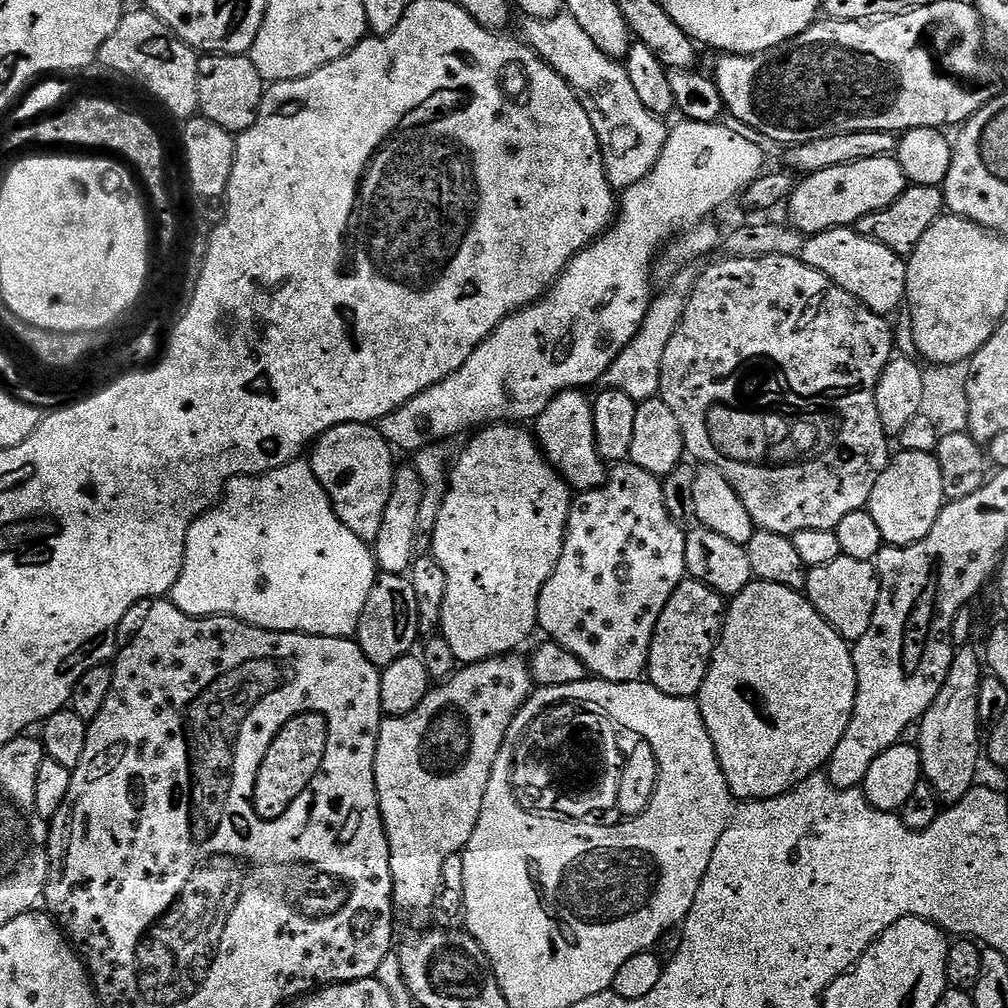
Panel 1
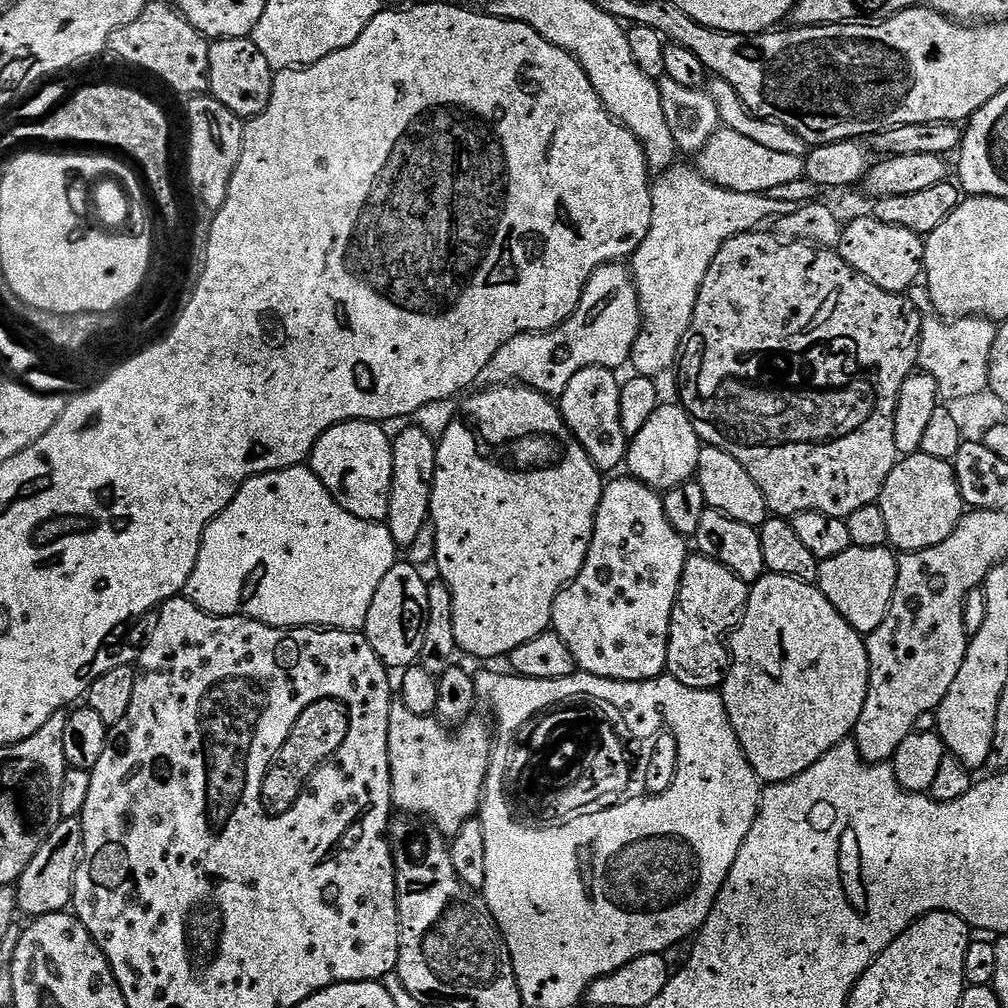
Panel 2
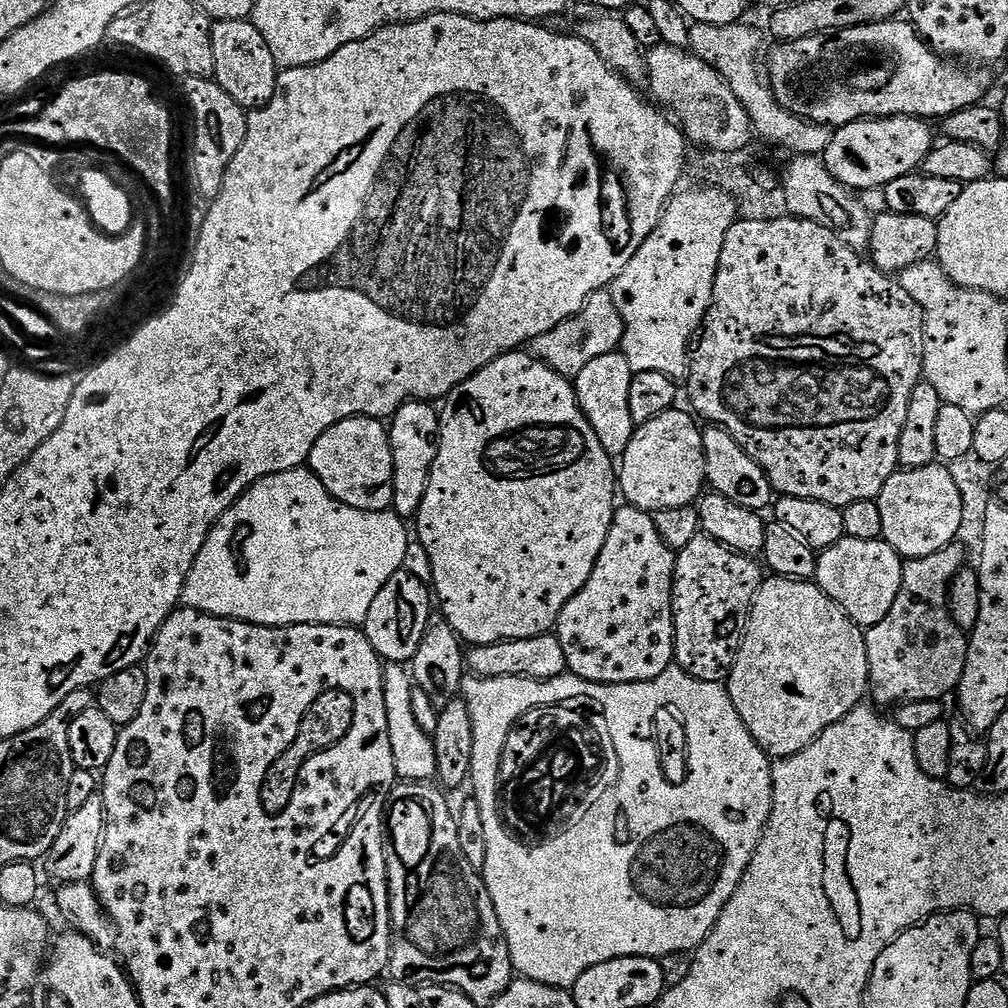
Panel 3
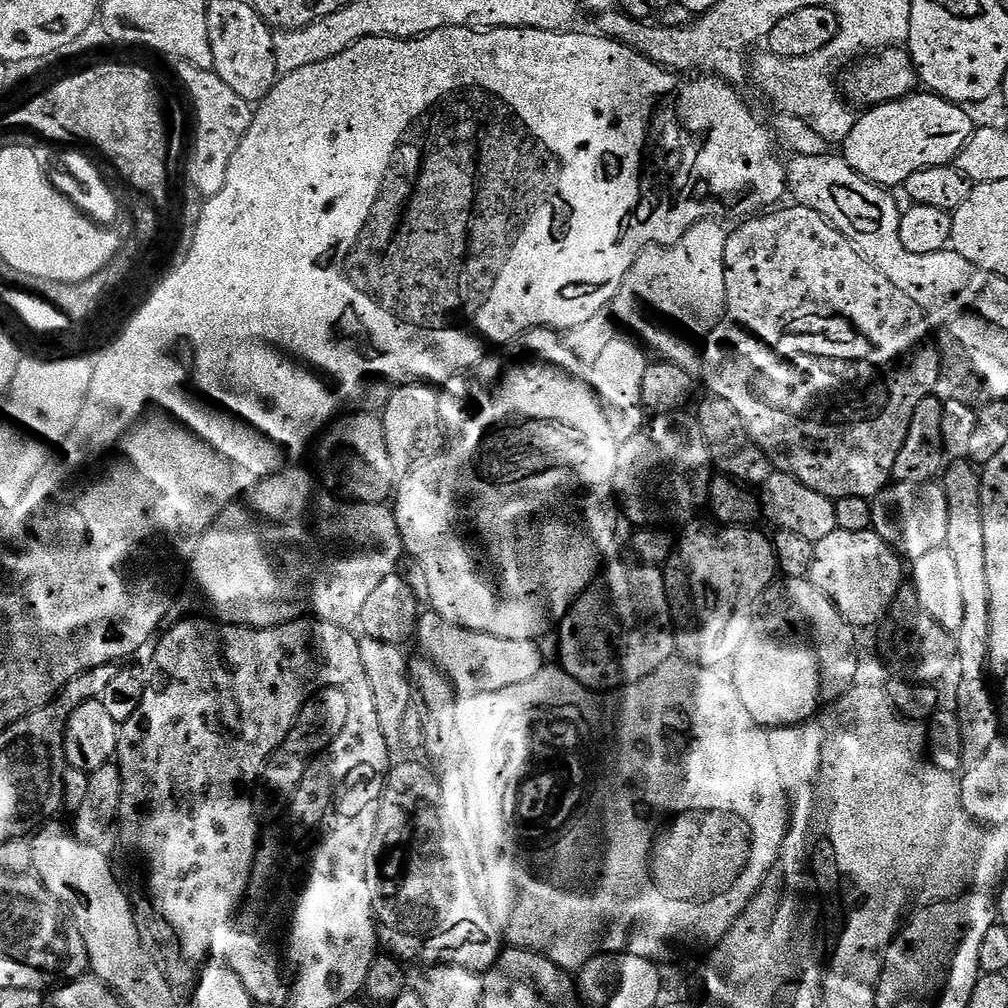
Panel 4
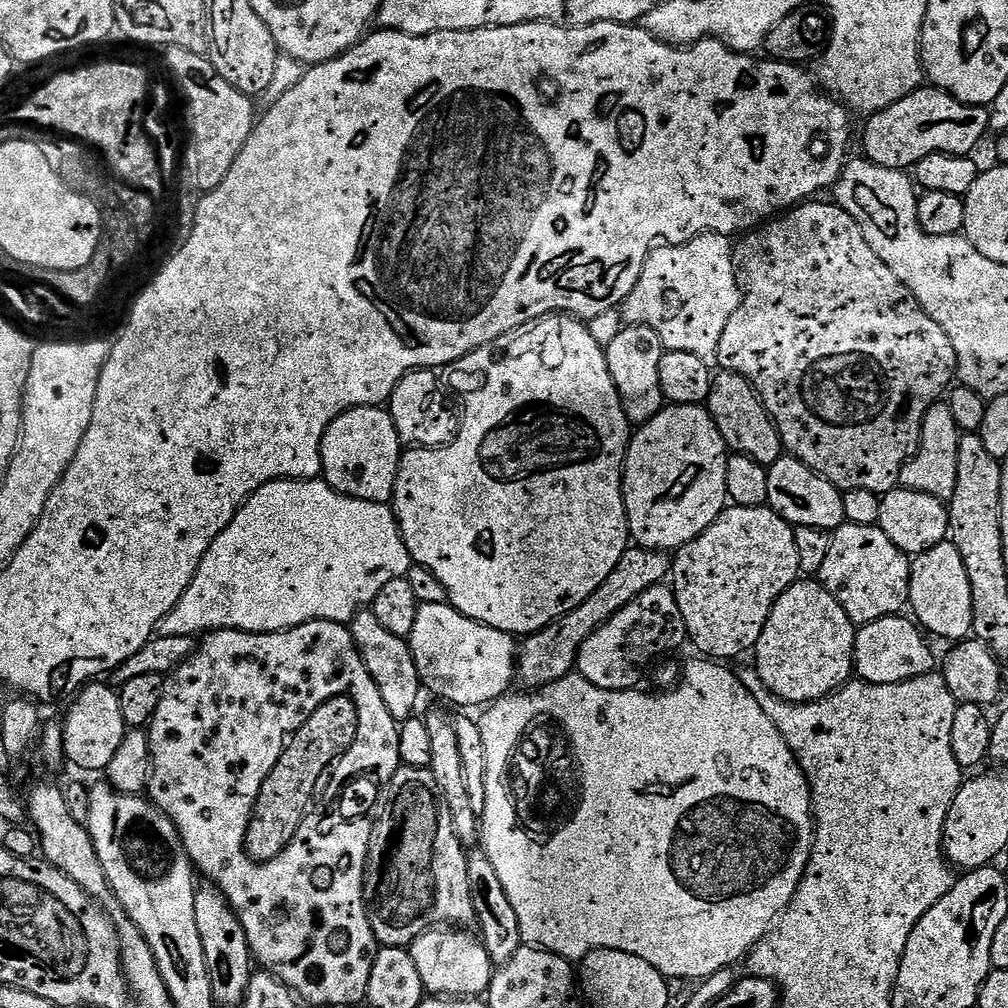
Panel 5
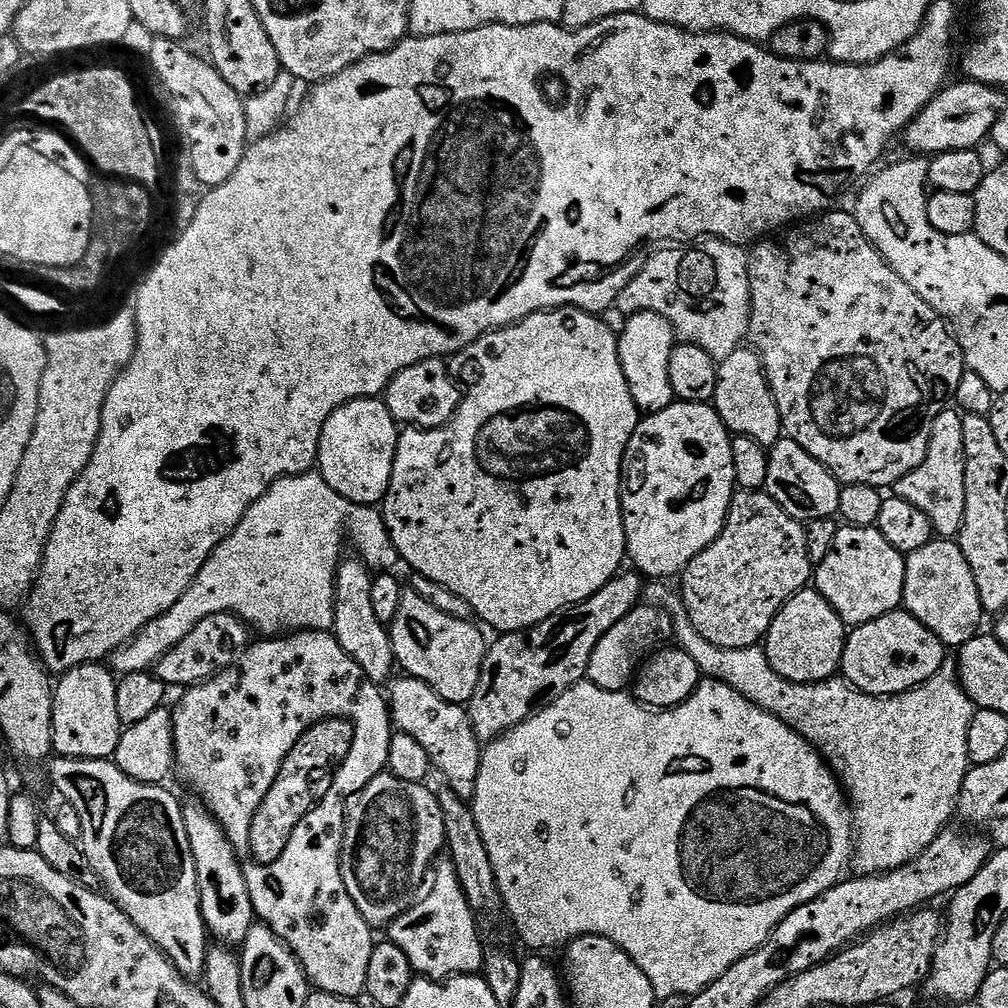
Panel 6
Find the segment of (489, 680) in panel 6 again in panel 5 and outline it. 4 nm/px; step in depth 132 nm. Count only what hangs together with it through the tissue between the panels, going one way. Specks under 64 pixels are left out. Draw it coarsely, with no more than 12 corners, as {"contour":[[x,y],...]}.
{"contour":[[629,546],[610,578],[565,616],[523,637],[518,680],[563,680],[582,642],[646,590],[670,560]]}

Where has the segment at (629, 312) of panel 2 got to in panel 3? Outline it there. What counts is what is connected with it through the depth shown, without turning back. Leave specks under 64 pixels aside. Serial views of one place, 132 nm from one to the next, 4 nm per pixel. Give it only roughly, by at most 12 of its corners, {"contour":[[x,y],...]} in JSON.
{"contour":[[601,290],[531,341],[537,360],[574,378],[617,351],[622,314]]}

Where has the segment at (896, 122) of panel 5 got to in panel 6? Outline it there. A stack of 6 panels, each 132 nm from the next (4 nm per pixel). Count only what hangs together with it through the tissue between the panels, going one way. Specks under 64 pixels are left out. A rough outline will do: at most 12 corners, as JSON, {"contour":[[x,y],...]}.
{"contour":[[949,83],[904,129],[935,154],[976,150],[1006,107],[999,88]]}

